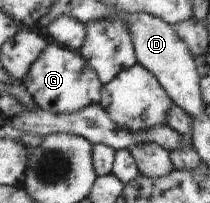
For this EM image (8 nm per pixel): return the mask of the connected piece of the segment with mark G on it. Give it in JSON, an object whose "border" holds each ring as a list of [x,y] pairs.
{"border":[[[49,44],[47,48],[43,48],[43,52],[31,64],[23,84],[38,108],[57,114],[84,111],[91,104],[100,104],[103,99],[103,90],[96,70],[79,54],[75,54],[73,49],[69,50],[57,44]]]}

